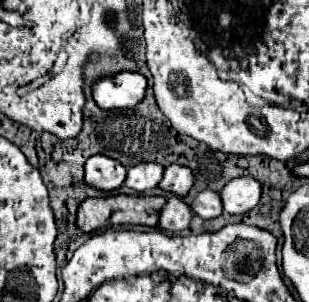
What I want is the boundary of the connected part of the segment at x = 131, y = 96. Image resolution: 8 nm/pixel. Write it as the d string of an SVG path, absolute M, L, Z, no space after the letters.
M119 71L115 75L99 77L93 87L93 101L101 109L127 109L131 105L137 105L139 99L143 99L147 87L147 79L139 73L131 71Z

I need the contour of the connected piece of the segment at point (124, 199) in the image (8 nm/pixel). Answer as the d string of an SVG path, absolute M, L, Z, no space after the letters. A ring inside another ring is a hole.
M109 195L101 199L85 199L77 209L75 225L83 233L93 233L107 225L147 225L155 227L165 197L147 195Z

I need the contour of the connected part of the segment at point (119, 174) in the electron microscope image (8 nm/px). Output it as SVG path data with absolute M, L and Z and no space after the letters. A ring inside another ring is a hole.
M95 155L89 157L85 163L85 183L95 189L115 191L117 187L123 185L123 177L125 177L125 167L115 159Z

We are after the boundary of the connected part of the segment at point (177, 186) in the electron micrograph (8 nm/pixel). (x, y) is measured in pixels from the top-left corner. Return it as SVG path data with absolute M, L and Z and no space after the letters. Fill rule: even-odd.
M169 165L169 167L165 167L165 173L163 173L163 179L161 179L159 187L163 191L175 193L177 197L185 197L187 191L191 189L193 181L195 181L195 177L193 177L193 173L187 167Z

